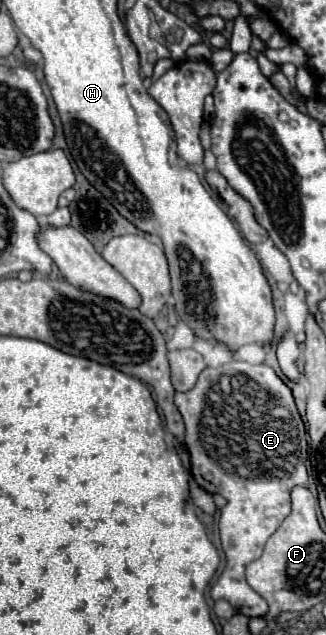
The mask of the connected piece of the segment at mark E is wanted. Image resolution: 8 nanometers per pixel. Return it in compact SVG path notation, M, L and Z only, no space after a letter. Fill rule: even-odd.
M234 360L234 362L228 362L228 364L218 366L218 368L206 368L206 370L200 374L200 378L198 378L198 382L196 382L196 386L194 386L192 390L188 390L188 392L176 392L174 404L176 404L176 408L180 410L180 414L182 414L182 418L184 418L184 424L186 424L186 440L184 440L184 442L186 442L186 448L188 448L188 452L190 452L192 476L194 476L196 484L198 484L200 488L204 488L206 492L210 492L210 494L222 494L222 496L228 500L228 504L220 510L220 540L222 540L222 550L224 550L224 554L226 554L226 566L224 566L224 570L222 570L218 582L212 586L210 596L212 596L214 600L228 600L238 612L242 612L242 614L248 616L248 618L264 616L264 614L268 612L268 604L266 604L266 600L264 600L258 592L254 592L254 590L250 588L250 584L248 584L246 578L244 578L244 568L246 568L246 564L250 564L252 560L258 560L258 558L262 556L262 548L264 548L266 540L278 530L278 526L282 524L282 520L290 514L290 490L292 490L294 486L298 486L298 484L306 484L306 482L308 482L308 472L306 472L306 466L304 466L304 462L306 462L306 450L308 450L306 430L304 430L304 422L302 422L300 414L298 414L298 408L296 408L292 390L278 378L278 374L276 374L270 366L266 366L266 364L254 366L254 364L248 364L248 362L238 362L238 360Z

